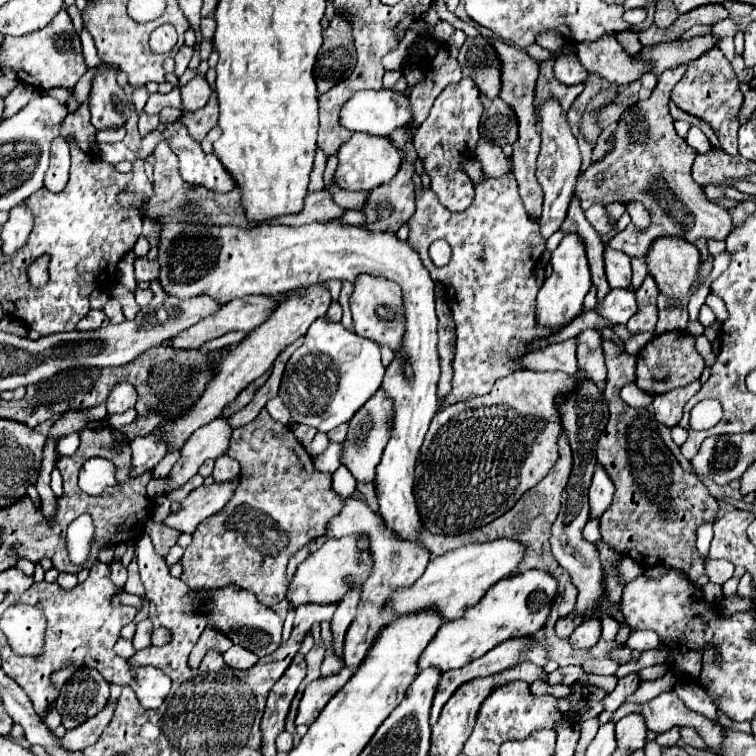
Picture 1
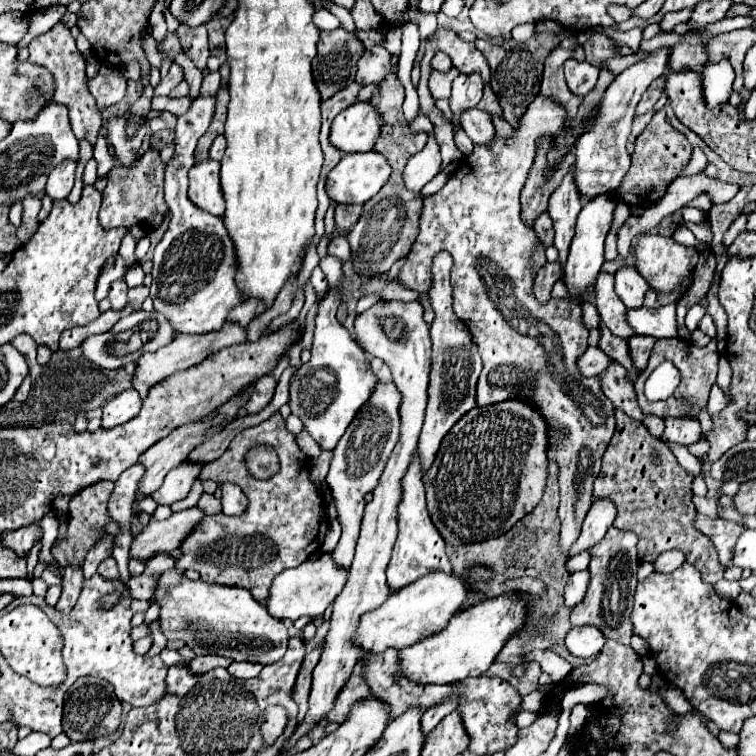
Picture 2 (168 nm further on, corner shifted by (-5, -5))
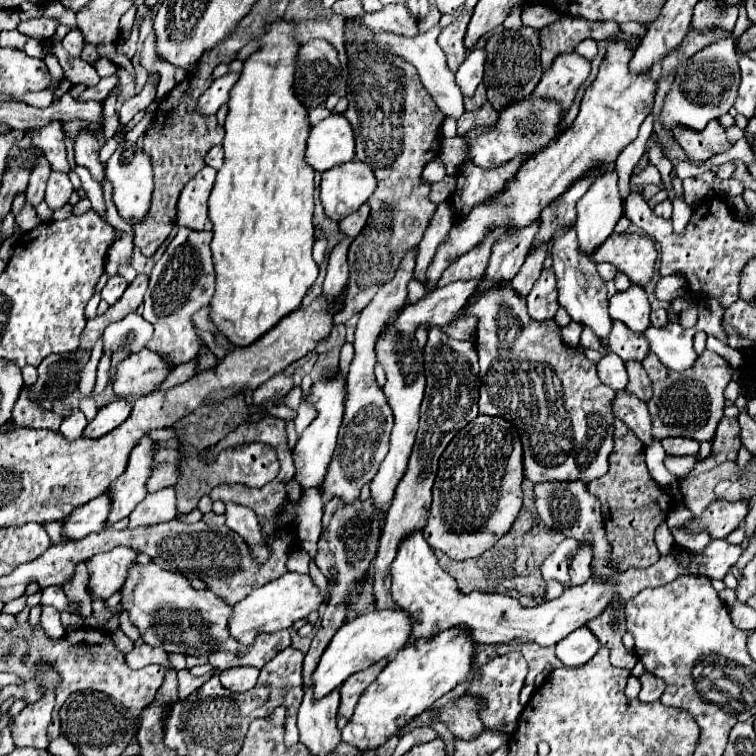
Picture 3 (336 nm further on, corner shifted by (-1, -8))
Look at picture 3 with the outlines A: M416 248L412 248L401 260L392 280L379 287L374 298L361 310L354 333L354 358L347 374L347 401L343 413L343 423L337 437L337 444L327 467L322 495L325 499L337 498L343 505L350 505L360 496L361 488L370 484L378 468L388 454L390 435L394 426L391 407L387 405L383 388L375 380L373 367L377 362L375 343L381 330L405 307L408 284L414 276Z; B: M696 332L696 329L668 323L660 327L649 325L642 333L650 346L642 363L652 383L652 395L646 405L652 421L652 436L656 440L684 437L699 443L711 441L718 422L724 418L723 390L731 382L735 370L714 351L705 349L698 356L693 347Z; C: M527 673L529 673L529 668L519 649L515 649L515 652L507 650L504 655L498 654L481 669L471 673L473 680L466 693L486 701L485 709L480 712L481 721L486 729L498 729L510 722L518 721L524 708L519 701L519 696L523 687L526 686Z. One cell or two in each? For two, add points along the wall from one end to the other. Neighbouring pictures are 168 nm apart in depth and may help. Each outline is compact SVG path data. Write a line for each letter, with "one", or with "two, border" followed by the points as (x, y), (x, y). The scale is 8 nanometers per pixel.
A: one
B: two, border (650, 351), (665, 365), (676, 370), (685, 369), (698, 357)
C: one

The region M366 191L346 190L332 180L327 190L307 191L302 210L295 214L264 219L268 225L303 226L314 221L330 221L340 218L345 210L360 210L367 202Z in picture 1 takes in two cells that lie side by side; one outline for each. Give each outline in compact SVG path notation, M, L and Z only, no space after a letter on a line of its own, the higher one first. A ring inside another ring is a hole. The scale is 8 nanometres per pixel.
M332 180L327 191L332 195L332 199L335 200L338 206L342 207L342 210L360 210L363 212L363 205L367 202L367 195L369 192L366 191L353 191L346 190L338 187L337 182Z
M324 189L307 191L302 210L295 214L280 215L264 219L268 225L303 226L314 221L330 221L344 214L342 207L336 204L332 195Z

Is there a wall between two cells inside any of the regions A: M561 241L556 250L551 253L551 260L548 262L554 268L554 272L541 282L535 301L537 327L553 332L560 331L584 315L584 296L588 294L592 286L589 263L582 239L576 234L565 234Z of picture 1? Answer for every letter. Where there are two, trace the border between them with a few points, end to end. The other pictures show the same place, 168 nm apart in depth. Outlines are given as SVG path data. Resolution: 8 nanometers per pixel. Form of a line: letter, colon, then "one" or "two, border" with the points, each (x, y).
A: one

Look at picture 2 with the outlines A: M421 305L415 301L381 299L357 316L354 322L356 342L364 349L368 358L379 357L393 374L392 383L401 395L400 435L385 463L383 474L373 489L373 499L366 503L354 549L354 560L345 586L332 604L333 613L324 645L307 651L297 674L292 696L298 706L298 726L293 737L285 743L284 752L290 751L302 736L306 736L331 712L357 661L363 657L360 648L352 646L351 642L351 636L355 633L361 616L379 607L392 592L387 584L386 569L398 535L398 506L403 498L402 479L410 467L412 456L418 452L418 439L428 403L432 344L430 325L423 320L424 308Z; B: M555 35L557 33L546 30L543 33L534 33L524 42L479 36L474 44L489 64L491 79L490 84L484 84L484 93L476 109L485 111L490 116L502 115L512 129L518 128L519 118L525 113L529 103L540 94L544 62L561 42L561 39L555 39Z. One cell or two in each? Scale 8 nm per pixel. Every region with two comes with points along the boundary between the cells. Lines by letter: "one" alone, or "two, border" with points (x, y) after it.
A: two, border (322, 647), (320, 656), (311, 673), (307, 710), (299, 724)
B: two, border (490, 84), (490, 89), (498, 100), (502, 114)

